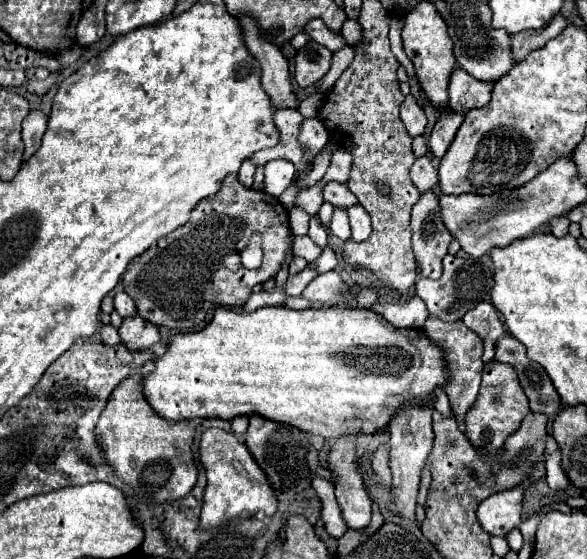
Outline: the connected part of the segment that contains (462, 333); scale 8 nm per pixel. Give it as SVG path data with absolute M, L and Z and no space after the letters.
M428 316L424 322L424 332L430 340L434 340L446 354L446 362L448 362L448 372L450 372L450 380L444 386L444 392L450 398L450 406L452 412L456 416L466 414L470 410L470 406L476 400L478 388L480 388L480 376L484 370L484 362L482 362L482 340L464 326L462 320L456 322L444 322L444 320L436 320L436 316Z

